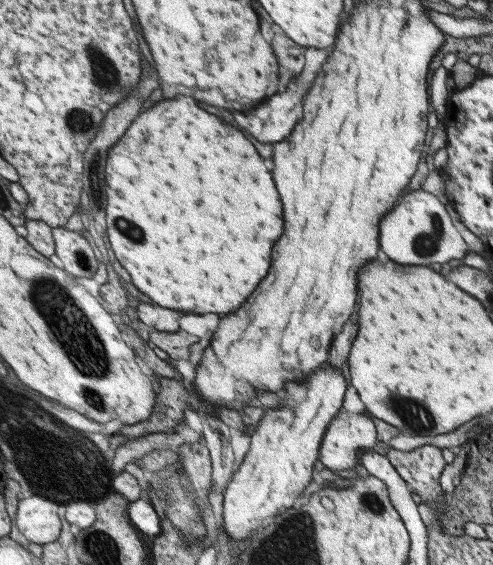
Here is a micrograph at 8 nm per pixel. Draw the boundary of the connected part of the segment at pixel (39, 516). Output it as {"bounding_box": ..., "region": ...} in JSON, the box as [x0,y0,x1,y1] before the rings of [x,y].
{"bounding_box":[16,494,64,545],"region":[[[36,494],[18,501],[16,527],[32,543],[44,545],[60,539],[64,507]]]}

